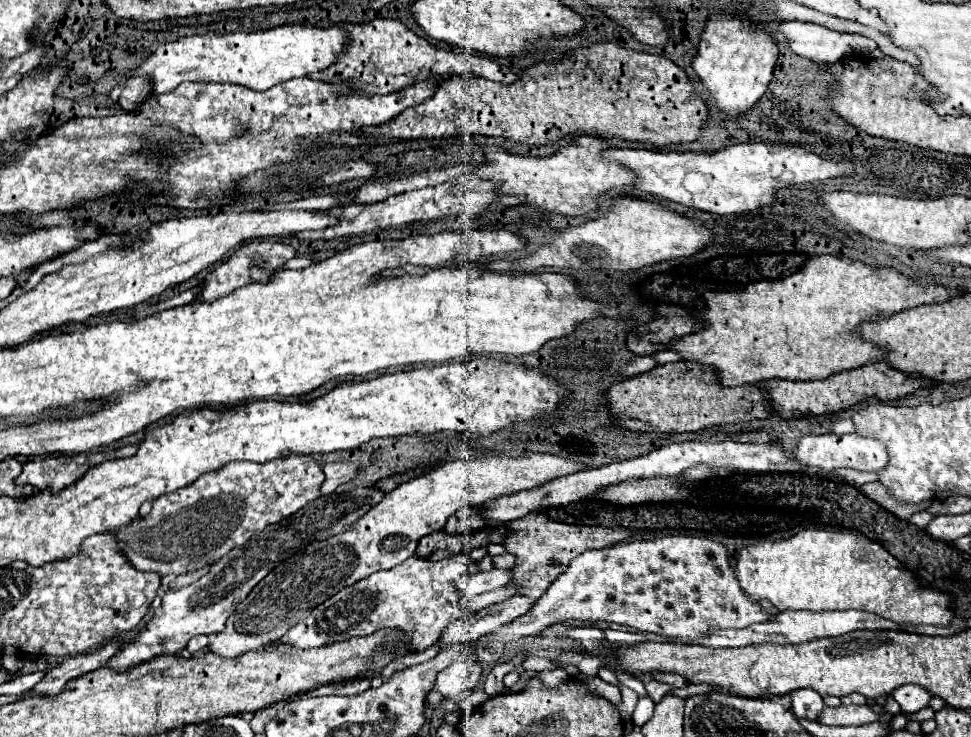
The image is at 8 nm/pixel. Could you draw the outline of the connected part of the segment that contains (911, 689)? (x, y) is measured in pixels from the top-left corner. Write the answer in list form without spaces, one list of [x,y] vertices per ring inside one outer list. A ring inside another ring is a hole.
[[[908,684],[908,686],[900,686],[890,694],[902,708],[902,712],[918,712],[922,708],[928,706],[928,700],[932,698],[924,688]]]

